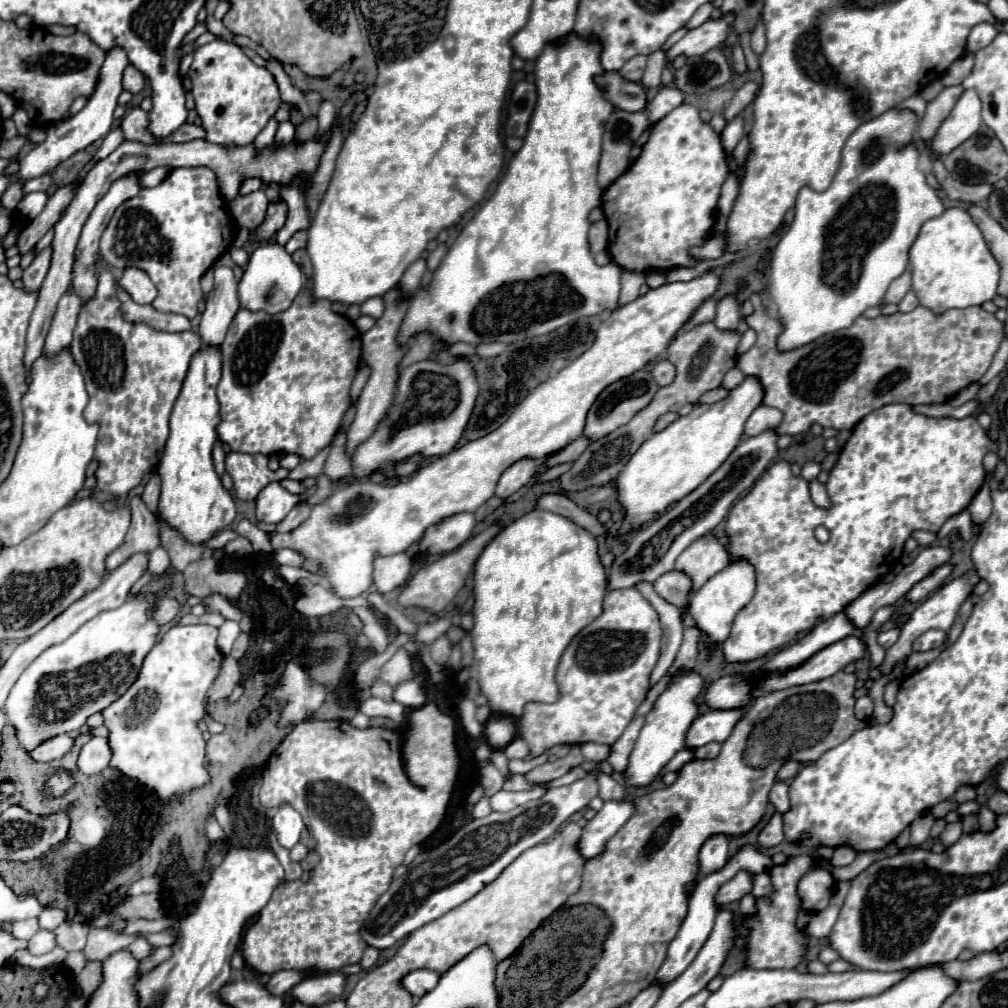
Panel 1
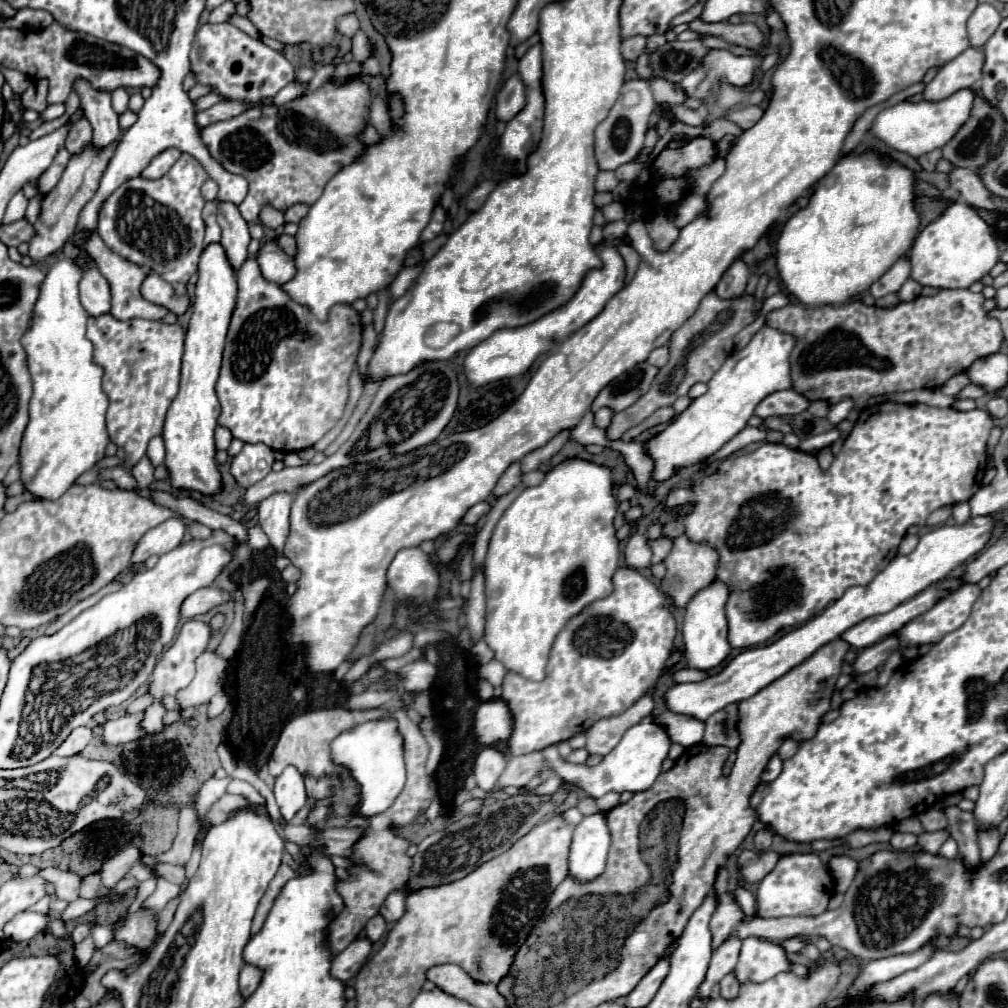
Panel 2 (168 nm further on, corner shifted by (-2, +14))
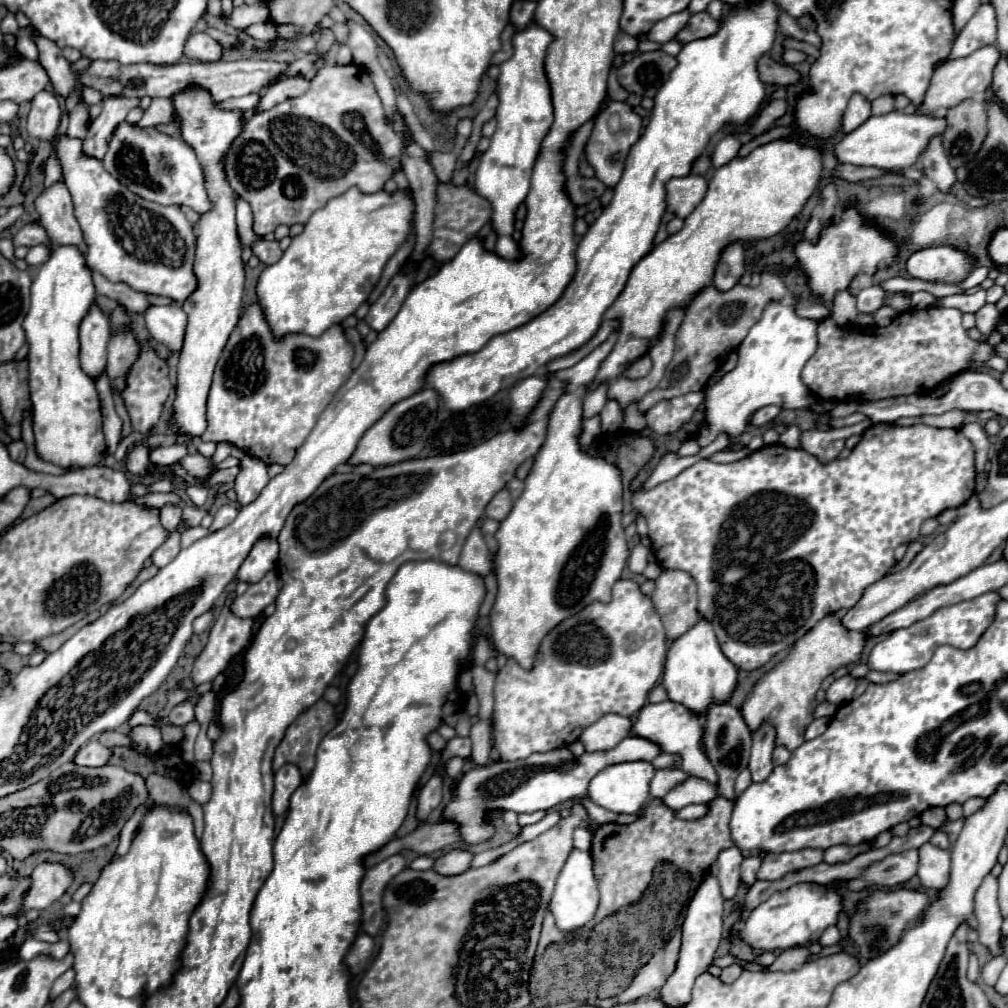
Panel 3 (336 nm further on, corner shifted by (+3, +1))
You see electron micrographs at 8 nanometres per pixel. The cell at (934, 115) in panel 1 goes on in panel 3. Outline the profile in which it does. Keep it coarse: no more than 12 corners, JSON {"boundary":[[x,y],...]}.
{"boundary":[[997,46],[935,70],[917,112],[931,114],[989,88]]}

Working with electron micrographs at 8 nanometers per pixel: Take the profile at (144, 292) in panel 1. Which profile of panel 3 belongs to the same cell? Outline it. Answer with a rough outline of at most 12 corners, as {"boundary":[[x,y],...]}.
{"boundary":[[149,306],[151,336],[181,350],[187,314],[181,306]]}

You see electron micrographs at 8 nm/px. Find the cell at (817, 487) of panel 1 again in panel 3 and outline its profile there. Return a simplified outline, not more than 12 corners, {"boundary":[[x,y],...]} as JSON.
{"boundary":[[871,420],[849,428],[807,430],[801,448],[827,464],[851,434],[863,434]]}

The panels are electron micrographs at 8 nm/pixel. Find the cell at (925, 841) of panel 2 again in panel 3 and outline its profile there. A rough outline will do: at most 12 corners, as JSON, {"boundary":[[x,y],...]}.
{"boundary":[[919,850],[891,854],[847,888],[903,886],[919,866]]}

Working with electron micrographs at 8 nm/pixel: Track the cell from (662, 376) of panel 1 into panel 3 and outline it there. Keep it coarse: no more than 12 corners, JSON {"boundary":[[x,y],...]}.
{"boundary":[[645,354],[625,370],[627,378],[643,378],[653,362]]}

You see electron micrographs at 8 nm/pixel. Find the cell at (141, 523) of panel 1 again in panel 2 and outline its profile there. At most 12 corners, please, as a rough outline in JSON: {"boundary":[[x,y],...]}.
{"boundary":[[144,455],[134,467],[132,475],[140,487],[154,481],[154,467]]}

